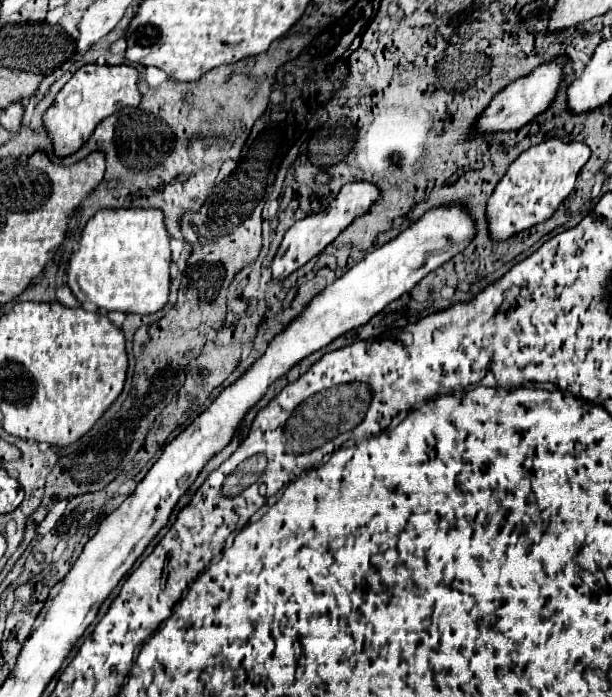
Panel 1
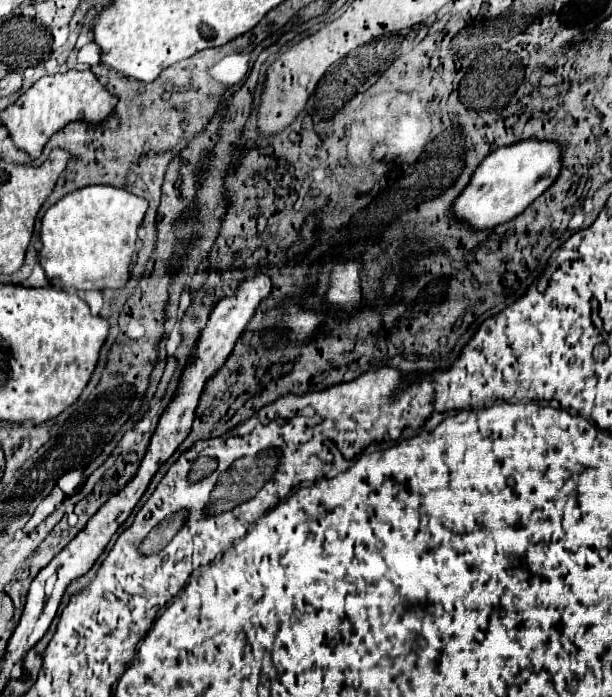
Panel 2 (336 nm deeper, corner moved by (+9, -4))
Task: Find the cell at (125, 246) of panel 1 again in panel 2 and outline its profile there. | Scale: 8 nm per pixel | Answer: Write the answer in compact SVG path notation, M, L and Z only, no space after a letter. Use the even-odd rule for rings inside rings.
M86 186L56 202L42 218L40 264L50 284L66 290L118 290L130 280L138 228L148 202L114 186Z

